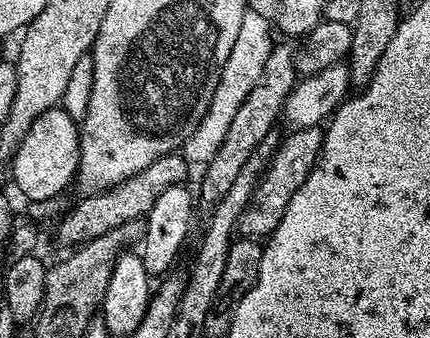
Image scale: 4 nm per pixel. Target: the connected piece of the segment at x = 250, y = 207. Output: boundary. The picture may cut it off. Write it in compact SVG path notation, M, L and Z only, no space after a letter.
M319 126L297 127L288 134L292 135L279 140L268 166L256 182L252 200L242 209L236 230L245 239L259 240L272 234L273 229L282 221L282 213L286 213L286 205L290 205L290 197L294 197L302 181L306 181L320 155L324 144L324 131Z

